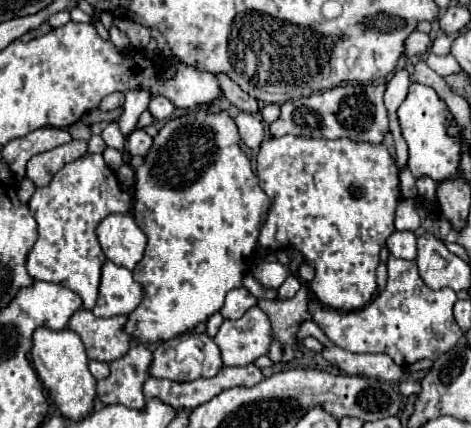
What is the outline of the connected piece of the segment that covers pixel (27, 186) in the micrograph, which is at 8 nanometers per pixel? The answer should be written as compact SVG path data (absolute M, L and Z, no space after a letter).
M28 177L20 181L20 185L18 185L18 197L20 197L20 201L22 201L24 205L30 201L34 189L36 189L36 187L34 187L34 183L32 183Z

